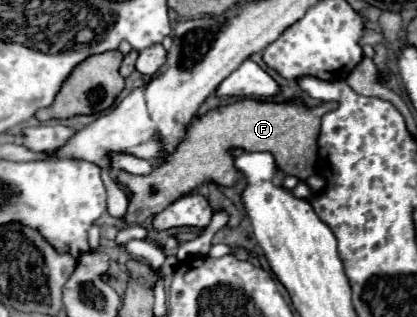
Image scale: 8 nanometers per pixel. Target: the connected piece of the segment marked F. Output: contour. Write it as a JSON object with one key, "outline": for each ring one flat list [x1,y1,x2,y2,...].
{"outline":[[252,99,238,101,226,107,208,111,202,117,196,117,186,127,186,137,168,153,164,153,154,171,148,175,130,175,128,171,116,173,116,183,122,183,130,191,130,205,124,215,124,223,142,225,146,219,160,213,166,205,178,197,196,191,202,181,214,181,218,185,230,187,240,177,234,173,234,163,230,161,228,149,234,145,250,151,270,151,282,173,294,175,304,181,314,171,314,161,318,153,318,133,320,119,324,113,332,111,336,103,322,103,320,107,308,109,300,101,294,103,258,103]]}

